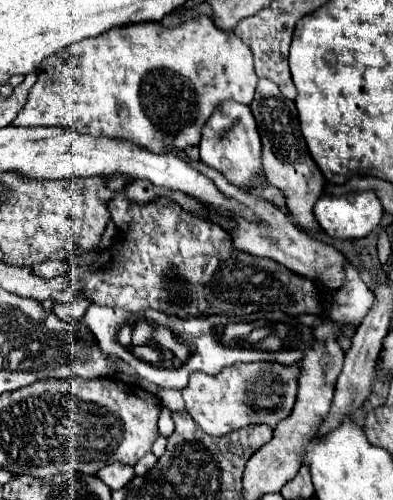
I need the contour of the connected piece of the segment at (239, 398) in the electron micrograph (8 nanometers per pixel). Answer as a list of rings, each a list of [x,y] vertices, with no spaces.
[[[234,363],[216,375],[192,373],[190,383],[182,389],[186,401],[186,411],[190,417],[214,437],[226,435],[250,423],[272,425],[272,429],[292,413],[296,393],[298,393],[298,373],[300,365],[280,365],[280,363]]]

